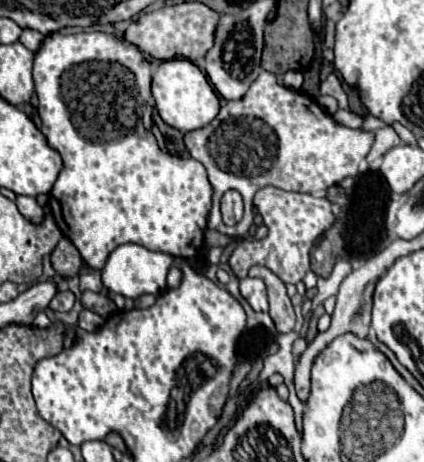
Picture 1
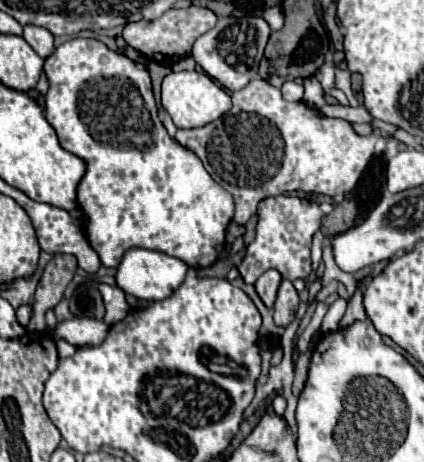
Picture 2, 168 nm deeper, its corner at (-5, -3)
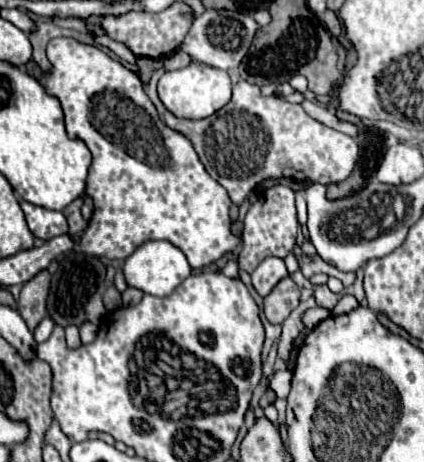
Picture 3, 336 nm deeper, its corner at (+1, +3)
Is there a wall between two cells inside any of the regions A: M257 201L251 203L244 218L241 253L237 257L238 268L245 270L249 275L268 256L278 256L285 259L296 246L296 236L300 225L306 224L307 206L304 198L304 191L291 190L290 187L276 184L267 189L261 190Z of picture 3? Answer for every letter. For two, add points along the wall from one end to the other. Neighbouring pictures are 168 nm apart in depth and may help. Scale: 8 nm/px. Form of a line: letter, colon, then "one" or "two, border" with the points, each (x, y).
A: two, border (295, 192), (294, 204), (297, 221), (300, 224)

